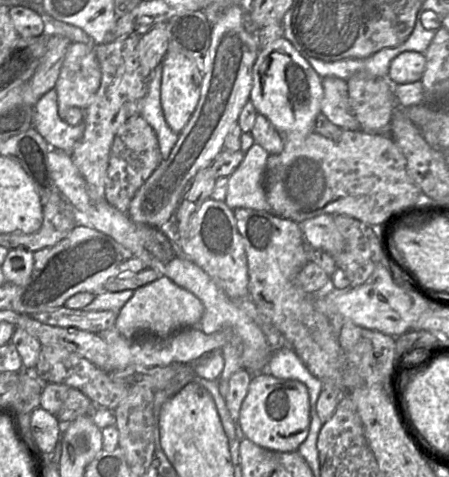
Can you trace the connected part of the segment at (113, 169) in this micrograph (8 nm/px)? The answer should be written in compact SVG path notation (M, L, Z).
M140 115L131 117L117 131L109 153L105 199L121 212L127 212L138 189L162 161L157 135Z

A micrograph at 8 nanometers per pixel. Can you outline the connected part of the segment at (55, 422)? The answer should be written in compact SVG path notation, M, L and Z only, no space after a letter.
M38 407L31 413L30 418L33 440L43 454L54 452L60 441L64 424L56 415Z

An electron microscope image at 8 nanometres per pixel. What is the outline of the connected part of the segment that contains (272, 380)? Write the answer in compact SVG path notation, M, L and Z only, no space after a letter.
M252 374L248 392L239 412L238 423L244 437L254 444L277 452L297 451L310 426L310 401L307 387L297 380L282 380L271 374Z

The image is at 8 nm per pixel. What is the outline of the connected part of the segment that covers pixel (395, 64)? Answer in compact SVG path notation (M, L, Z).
M404 52L391 61L388 81L394 86L421 81L425 67L424 55L417 52Z

